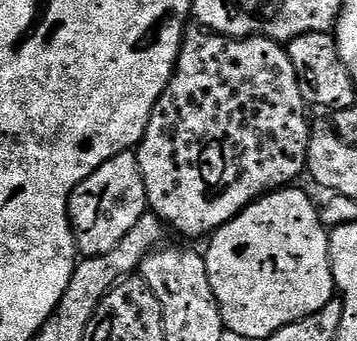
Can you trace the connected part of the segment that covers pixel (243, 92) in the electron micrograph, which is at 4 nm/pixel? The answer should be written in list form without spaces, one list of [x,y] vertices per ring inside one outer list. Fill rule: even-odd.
[[[198,24],[188,25],[183,34],[181,52],[177,56],[177,64],[165,92],[157,100],[149,116],[149,124],[145,128],[145,136],[137,147],[135,159],[141,168],[141,176],[145,180],[147,205],[150,213],[159,217],[168,227],[171,226],[179,234],[188,234],[191,238],[210,236],[233,220],[252,202],[262,198],[264,194],[274,194],[276,190],[290,187],[299,177],[304,177],[307,168],[307,153],[311,139],[312,123],[307,122],[309,107],[301,96],[301,88],[297,88],[297,72],[293,72],[293,60],[289,60],[287,47],[282,42],[271,38],[227,38],[223,34],[215,34],[204,30]]]

